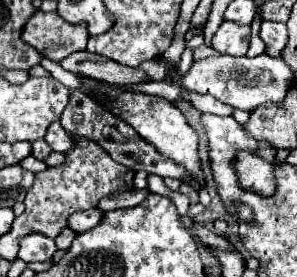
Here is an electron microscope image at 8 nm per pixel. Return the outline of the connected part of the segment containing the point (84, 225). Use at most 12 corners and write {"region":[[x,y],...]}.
{"region":[[86,209],[70,215],[68,227],[84,233],[102,223],[106,211]]}

